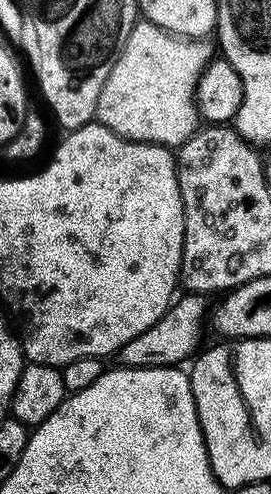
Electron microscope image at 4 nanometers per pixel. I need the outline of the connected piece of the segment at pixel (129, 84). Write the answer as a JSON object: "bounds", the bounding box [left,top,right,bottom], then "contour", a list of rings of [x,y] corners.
{"bounds":[96,20,211,148],"contour":[[[139,20],[131,28],[121,55],[112,59],[109,74],[104,75],[96,121],[132,142],[180,148],[199,129],[197,82],[211,61],[209,44],[196,38],[181,38]]]}

